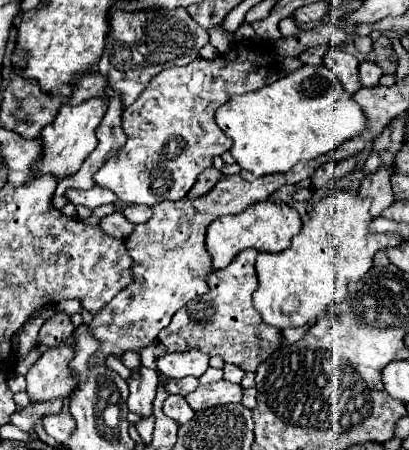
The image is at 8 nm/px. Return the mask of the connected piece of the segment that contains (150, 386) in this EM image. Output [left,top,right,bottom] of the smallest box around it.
[127,366,157,416]

